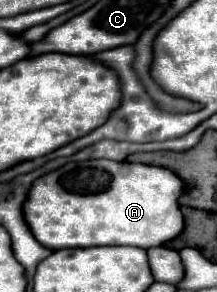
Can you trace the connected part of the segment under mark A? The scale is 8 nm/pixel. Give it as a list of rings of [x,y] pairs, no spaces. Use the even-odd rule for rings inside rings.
[[[91,159],[81,163],[67,163],[33,181],[23,205],[23,219],[31,229],[33,237],[53,251],[95,245],[133,245],[149,249],[151,245],[163,245],[181,233],[183,215],[177,203],[181,193],[183,181],[165,167],[129,161],[119,163],[109,159]]]

